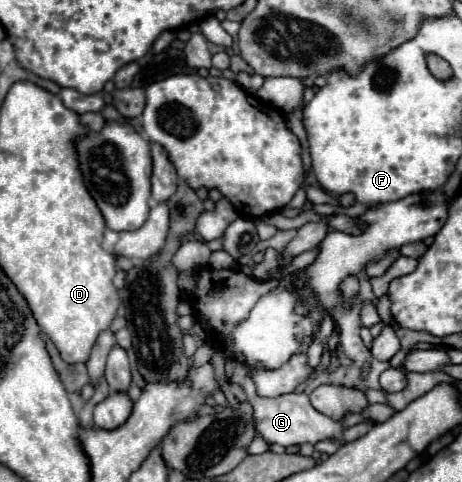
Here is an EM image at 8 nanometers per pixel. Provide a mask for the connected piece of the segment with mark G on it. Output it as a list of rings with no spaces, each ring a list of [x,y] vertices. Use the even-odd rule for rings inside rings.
[[[228,361],[226,363],[226,371],[232,373],[232,379],[242,385],[242,389],[246,391],[248,395],[248,401],[252,403],[254,407],[254,425],[256,425],[256,435],[262,437],[266,443],[278,443],[282,447],[290,447],[290,445],[302,445],[302,443],[318,443],[318,441],[324,441],[324,439],[342,439],[342,441],[354,441],[356,437],[362,437],[366,434],[366,431],[370,429],[368,423],[360,423],[360,425],[354,425],[350,429],[342,429],[342,425],[322,413],[318,413],[310,401],[308,401],[308,395],[306,393],[288,393],[288,395],[280,395],[280,397],[260,397],[256,393],[256,387],[254,387],[254,381],[246,375],[246,371],[236,365],[234,361]]]

